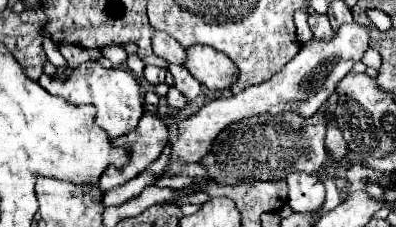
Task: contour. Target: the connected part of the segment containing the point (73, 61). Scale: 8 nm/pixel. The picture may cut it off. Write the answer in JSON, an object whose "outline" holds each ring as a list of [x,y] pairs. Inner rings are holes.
{"outline":[[[60,43],[58,49],[60,49],[60,53],[64,55],[64,59],[68,61],[66,71],[60,71],[60,73],[58,73],[58,81],[68,79],[70,73],[76,69],[76,65],[84,63],[84,59],[98,59],[98,57],[100,57],[100,51],[98,51],[98,49],[82,49],[82,47],[70,45],[70,43]]]}

